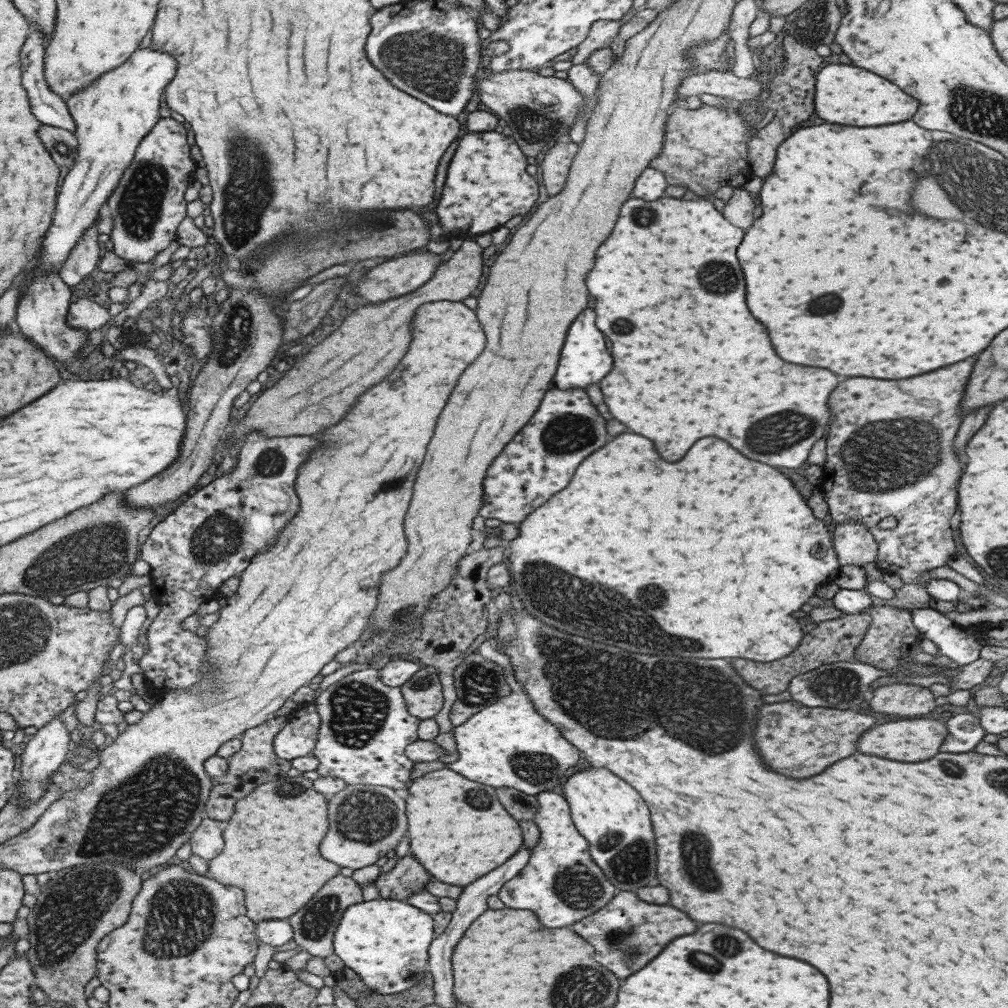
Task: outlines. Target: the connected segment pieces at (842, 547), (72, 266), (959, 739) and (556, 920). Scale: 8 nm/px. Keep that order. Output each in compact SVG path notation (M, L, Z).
M854 520L836 525L832 545L840 566L862 566L876 559L877 545L872 534L866 526Z
M97 217L91 227L87 227L83 232L77 246L70 250L67 254L66 261L58 270L61 280L68 286L75 286L85 276L95 270L99 260L99 248L97 246L96 224L99 221Z
M969 713L953 715L946 721L945 727L947 736L943 739L939 752L969 752L986 734L979 725L979 718Z
M554 791L540 792L536 794L536 801L538 807L532 820L539 829L538 841L531 848L525 866L499 888L497 896L507 908L535 912L539 924L545 928L561 928L599 910L617 890L591 861L588 842L574 827L563 795Z

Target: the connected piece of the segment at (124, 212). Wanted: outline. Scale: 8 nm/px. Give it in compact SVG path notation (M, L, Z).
M160 118L152 130L141 138L136 146L134 157L129 168L123 170L123 176L114 186L114 191L106 200L112 220L109 240L112 242L114 253L132 262L135 268L147 267L154 256L176 240L176 228L185 218L184 189L194 181L195 164L189 157L189 145L186 140L186 129L173 118Z

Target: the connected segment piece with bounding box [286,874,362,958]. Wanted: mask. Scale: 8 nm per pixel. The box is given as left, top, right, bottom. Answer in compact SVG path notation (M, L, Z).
M335 875L301 907L286 918L292 928L292 939L311 956L325 958L332 953L332 938L339 916L347 906L361 902L361 887L351 878Z

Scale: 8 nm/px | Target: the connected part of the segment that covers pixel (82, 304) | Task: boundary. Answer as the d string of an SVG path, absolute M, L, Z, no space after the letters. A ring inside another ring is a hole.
M87 298L69 303L66 314L66 325L75 329L99 329L110 319L107 310Z

